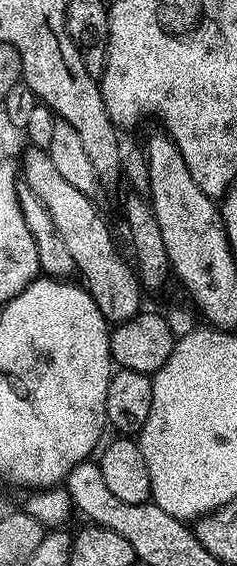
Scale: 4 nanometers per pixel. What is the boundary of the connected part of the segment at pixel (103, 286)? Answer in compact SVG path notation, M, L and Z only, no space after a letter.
M28 148L23 161L27 167L25 184L34 191L53 219L61 243L69 247L73 255L73 265L83 272L85 287L97 303L101 315L108 323L129 321L139 316L145 290L134 268L127 266L127 261L115 250L115 241L111 238L111 229L103 222L101 214L95 210L96 202L81 191L69 185L68 180L57 171L50 159L48 150Z

